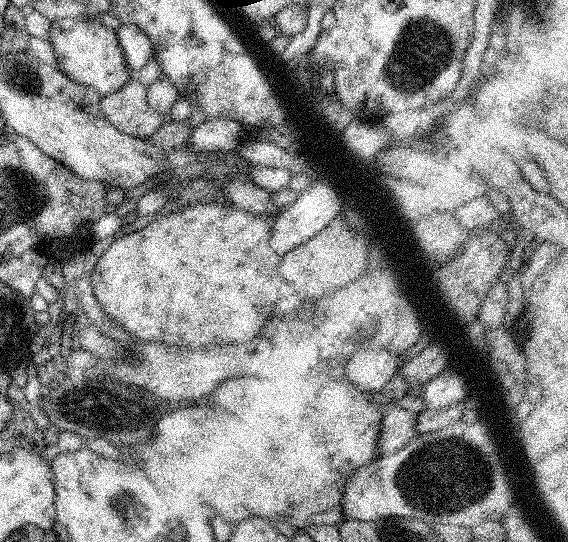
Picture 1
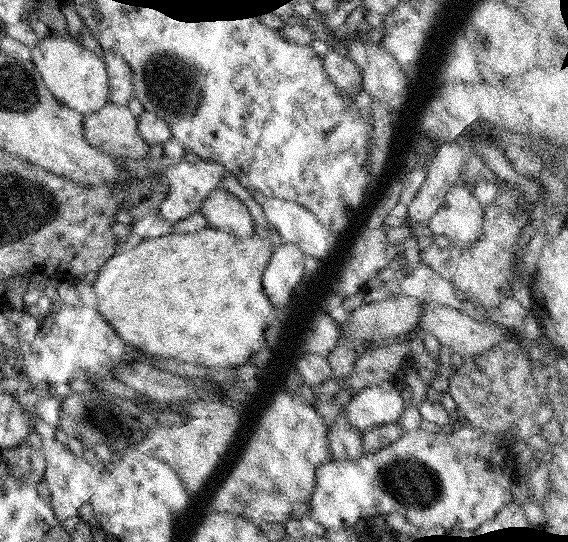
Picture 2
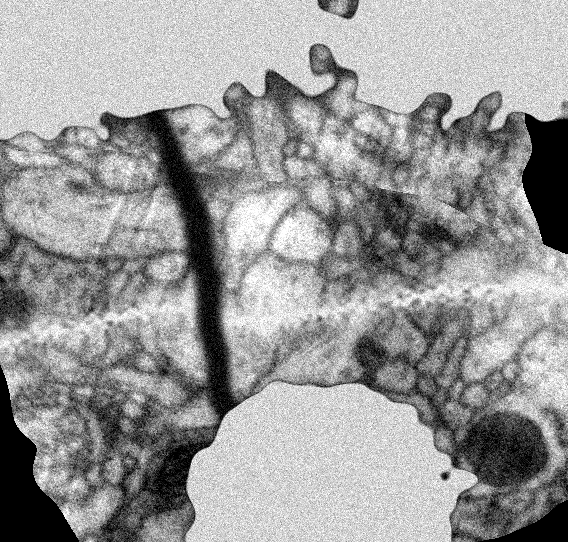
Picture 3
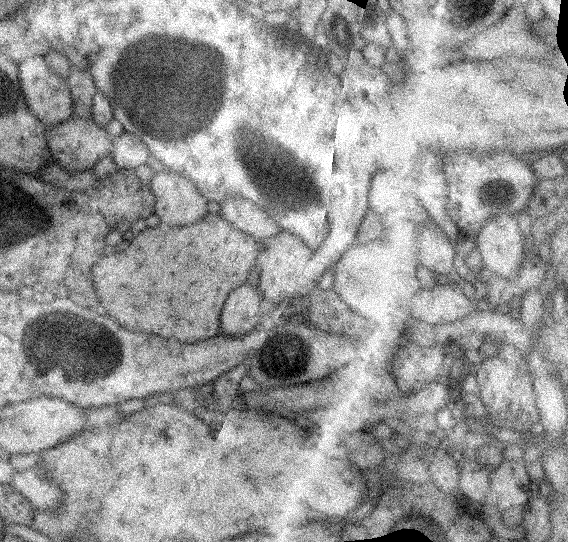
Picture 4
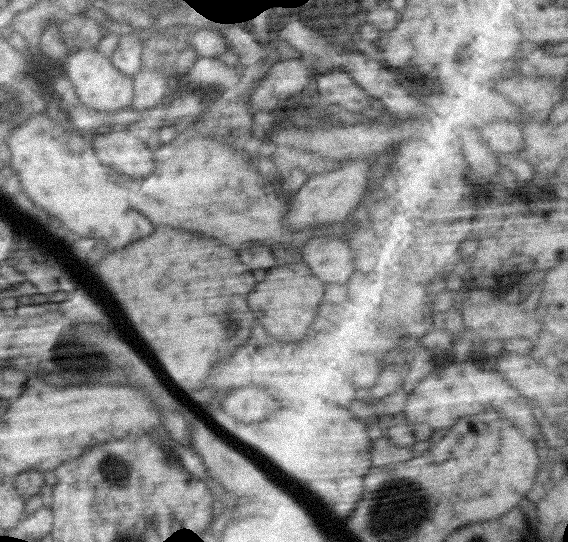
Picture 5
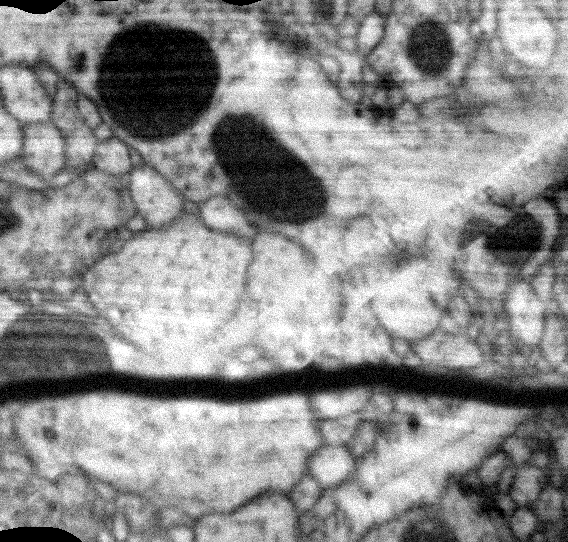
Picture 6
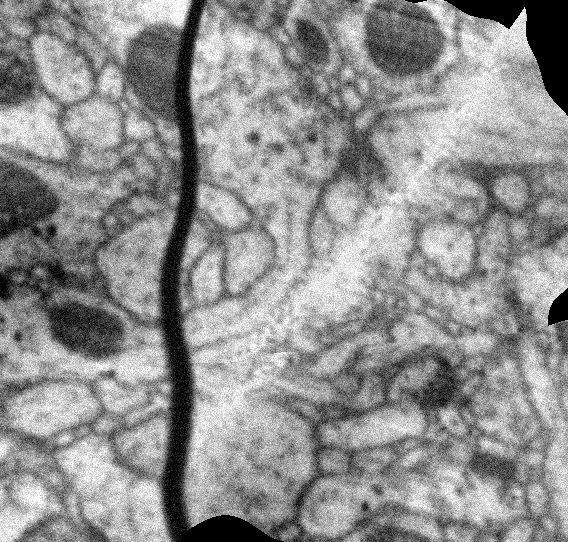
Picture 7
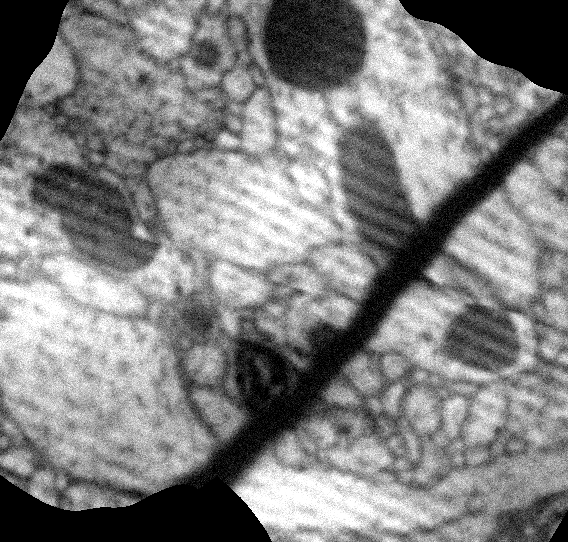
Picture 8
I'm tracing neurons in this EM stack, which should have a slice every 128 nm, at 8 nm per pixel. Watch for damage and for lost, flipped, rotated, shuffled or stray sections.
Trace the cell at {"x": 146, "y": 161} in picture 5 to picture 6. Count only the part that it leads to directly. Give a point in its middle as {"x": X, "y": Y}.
{"x": 43, "y": 152}

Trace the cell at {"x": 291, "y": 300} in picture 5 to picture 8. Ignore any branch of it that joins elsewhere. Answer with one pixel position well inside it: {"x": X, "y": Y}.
{"x": 345, "y": 268}

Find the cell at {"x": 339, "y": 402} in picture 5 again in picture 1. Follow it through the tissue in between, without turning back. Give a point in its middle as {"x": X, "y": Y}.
{"x": 372, "y": 370}

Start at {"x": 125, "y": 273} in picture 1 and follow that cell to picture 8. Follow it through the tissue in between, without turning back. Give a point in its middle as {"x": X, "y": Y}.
{"x": 233, "y": 206}

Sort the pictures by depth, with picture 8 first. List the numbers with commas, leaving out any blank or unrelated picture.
8, 6, 4, 7, 2, 1, 3, 5

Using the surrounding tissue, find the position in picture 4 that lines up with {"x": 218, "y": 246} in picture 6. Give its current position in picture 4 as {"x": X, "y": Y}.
{"x": 233, "y": 235}

